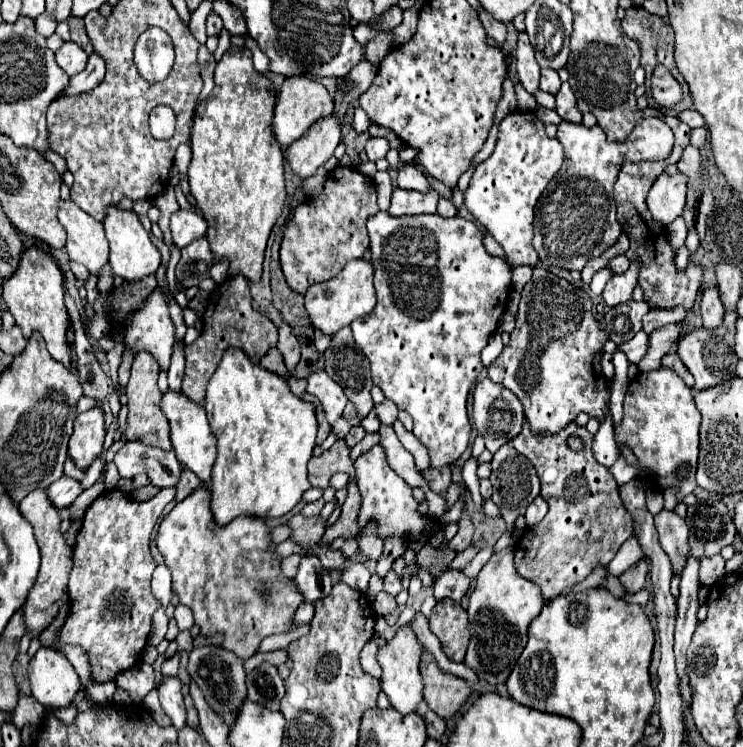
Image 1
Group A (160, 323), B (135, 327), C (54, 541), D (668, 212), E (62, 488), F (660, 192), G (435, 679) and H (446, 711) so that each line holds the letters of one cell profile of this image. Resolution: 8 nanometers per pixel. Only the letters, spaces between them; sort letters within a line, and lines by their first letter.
A B
C
D F
E
G H

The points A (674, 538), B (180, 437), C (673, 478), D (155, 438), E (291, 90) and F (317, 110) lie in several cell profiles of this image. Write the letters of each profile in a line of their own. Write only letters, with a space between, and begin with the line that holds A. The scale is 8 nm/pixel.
A
B
C
D
E F

